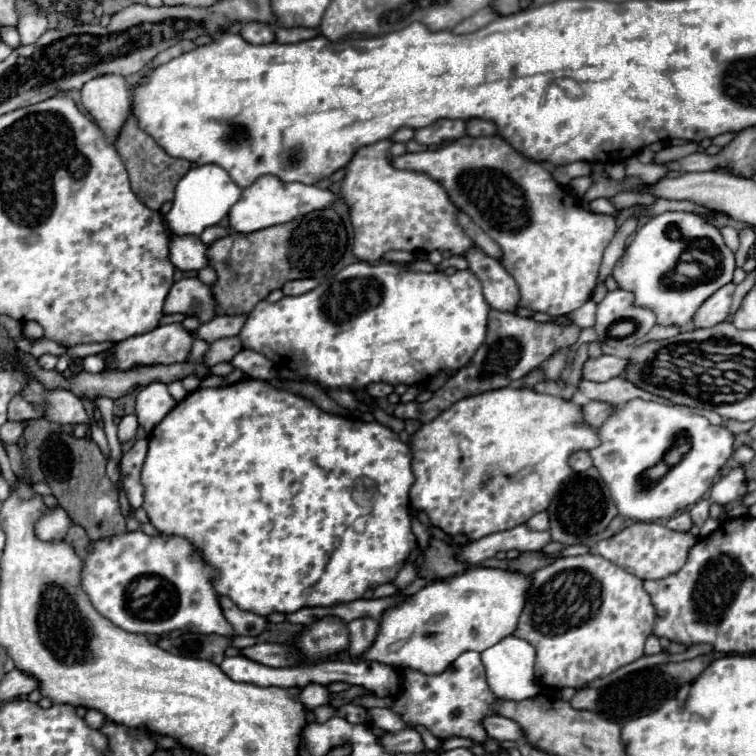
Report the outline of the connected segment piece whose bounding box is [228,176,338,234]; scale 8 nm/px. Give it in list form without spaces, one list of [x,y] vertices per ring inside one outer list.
[[[262,176],[254,184],[242,190],[242,198],[232,206],[228,218],[230,218],[230,228],[242,234],[250,234],[262,228],[270,228],[276,224],[284,224],[294,220],[296,216],[310,214],[314,210],[324,210],[336,202],[336,194],[328,188],[318,188],[318,186],[308,186],[302,182],[292,182],[284,184],[276,176]]]

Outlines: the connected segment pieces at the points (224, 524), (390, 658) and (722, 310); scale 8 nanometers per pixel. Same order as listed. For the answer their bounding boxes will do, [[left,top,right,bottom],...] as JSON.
[[140,378,418,616],[364,568,528,674],[692,284,734,328]]

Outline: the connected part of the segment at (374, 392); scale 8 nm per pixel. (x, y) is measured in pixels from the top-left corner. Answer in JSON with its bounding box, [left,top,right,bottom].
[366,382,394,398]

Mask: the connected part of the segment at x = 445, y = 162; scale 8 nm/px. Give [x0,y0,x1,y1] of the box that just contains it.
[392,136,616,316]

